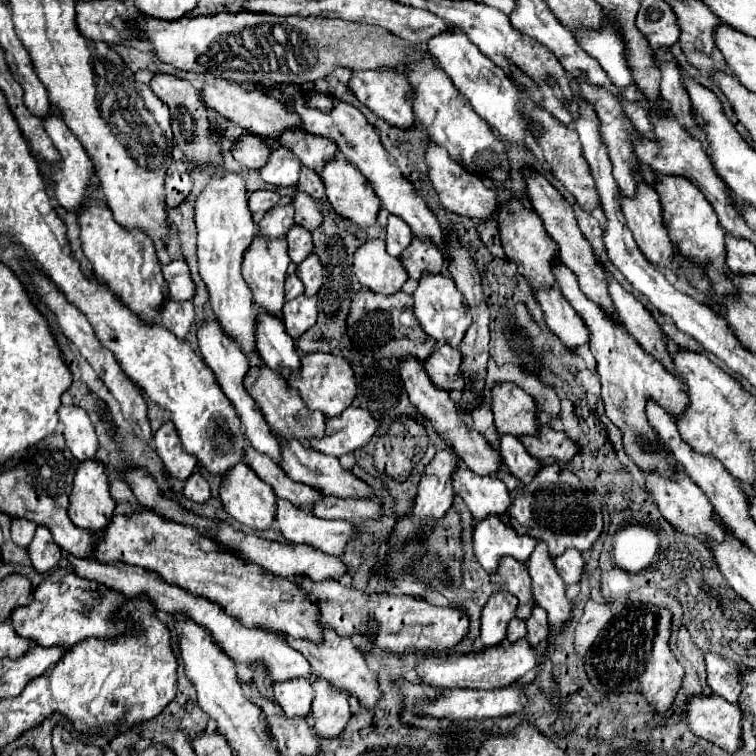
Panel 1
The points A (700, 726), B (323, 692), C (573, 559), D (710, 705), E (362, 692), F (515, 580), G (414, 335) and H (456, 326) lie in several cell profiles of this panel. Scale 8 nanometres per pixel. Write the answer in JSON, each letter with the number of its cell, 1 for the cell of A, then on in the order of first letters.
{"A":1,"B":2,"C":3,"D":1,"E":4,"F":5,"G":6,"H":7}

